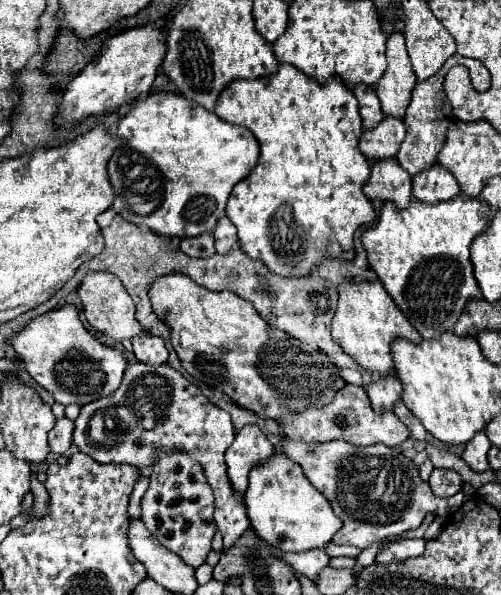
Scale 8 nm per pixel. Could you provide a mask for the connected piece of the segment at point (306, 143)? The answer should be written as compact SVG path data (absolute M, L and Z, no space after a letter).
M280 63L270 81L236 79L226 85L222 95L218 95L214 113L222 121L244 125L260 143L256 167L232 189L226 205L226 215L238 229L238 241L244 253L252 259L260 259L272 273L284 277L308 275L310 269L322 261L322 257L352 259L354 253L350 251L354 247L354 231L362 223L374 221L376 213L370 199L362 193L362 185L370 175L370 163L358 151L362 119L358 115L358 101L348 85L342 83L338 75L332 75L322 85L298 71L294 65Z

